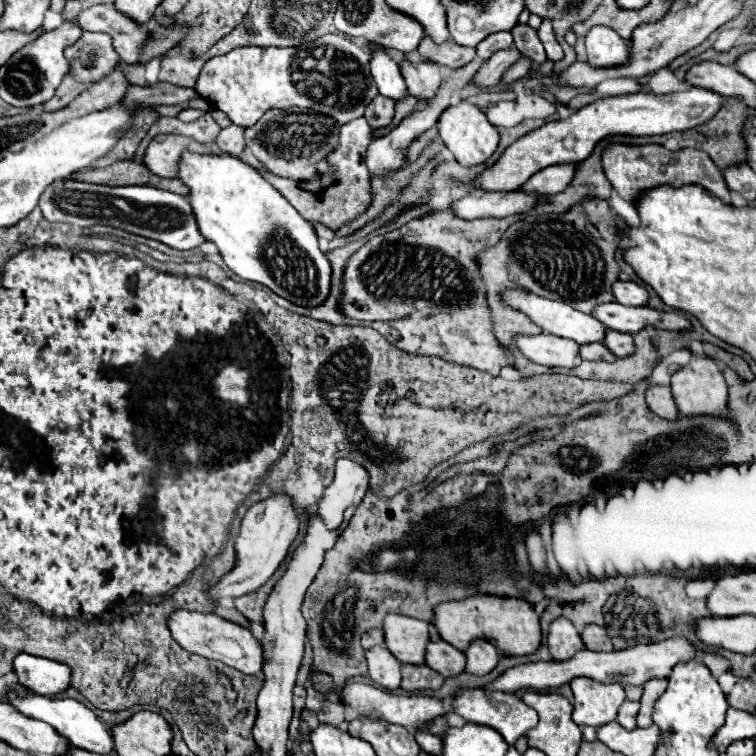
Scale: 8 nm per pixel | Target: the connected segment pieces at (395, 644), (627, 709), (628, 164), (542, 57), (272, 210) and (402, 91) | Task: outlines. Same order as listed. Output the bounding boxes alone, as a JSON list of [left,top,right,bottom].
[[384,615,430,665],[616,701,640,731],[602,143,730,203],[512,25,546,63],[178,151,330,307],[370,43,408,101]]

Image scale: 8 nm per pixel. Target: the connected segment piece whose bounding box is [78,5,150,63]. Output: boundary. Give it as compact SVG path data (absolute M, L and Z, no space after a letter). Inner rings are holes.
M96 5L82 11L78 15L78 25L84 31L108 33L114 39L116 51L126 63L136 63L140 51L150 39L150 31L146 29L146 25L140 25L124 13L118 13L112 5Z

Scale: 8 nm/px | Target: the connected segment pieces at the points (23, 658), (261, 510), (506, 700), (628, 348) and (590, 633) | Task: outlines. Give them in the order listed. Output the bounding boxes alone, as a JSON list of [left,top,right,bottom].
[[14,653,72,695],[208,493,298,601],[454,689,538,745],[604,329,634,357],[582,625,614,651]]

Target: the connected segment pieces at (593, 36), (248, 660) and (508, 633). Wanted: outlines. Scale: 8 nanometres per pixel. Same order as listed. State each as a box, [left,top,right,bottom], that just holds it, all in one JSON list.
[[586,25,628,67],[168,609,260,675],[436,595,542,657]]

